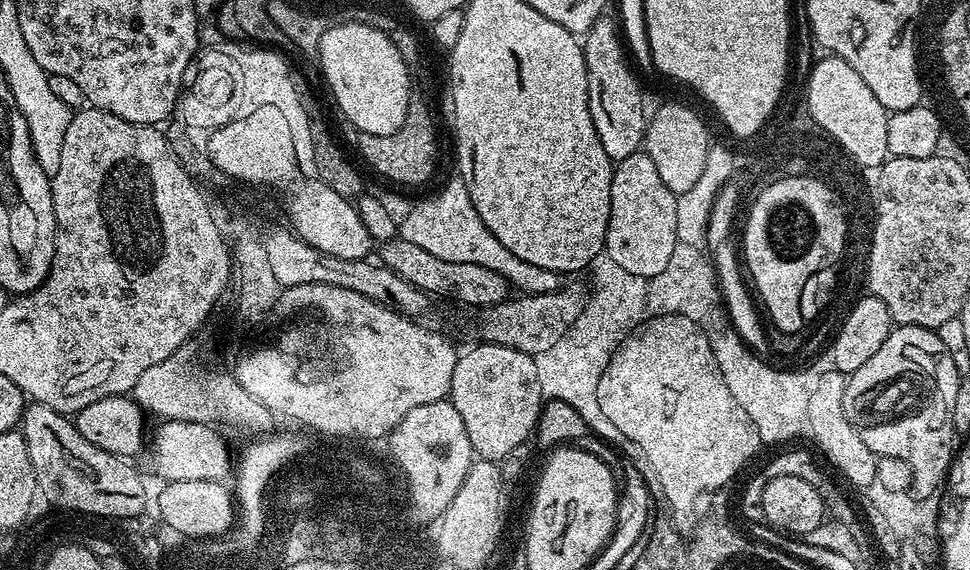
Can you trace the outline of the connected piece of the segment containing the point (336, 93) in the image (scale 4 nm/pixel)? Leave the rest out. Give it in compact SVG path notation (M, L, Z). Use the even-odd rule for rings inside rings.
M336 22L322 36L318 62L324 71L324 80L328 83L341 114L356 127L357 133L388 135L397 132L402 122L406 122L408 103L414 93L406 63L402 60L398 47L394 46L392 36L384 32L386 31L370 24Z

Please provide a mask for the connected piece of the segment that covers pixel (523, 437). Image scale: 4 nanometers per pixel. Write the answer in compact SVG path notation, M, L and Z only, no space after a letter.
M480 342L480 345L466 353L463 351L457 357L448 398L460 414L462 426L466 426L466 438L469 439L473 453L479 459L499 462L506 458L510 450L527 441L536 431L536 420L540 416L544 399L535 357L512 347Z

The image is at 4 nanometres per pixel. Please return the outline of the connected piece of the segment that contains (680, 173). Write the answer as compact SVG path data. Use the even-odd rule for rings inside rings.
M664 104L656 113L651 113L642 148L648 153L650 162L654 162L662 182L666 182L672 192L683 194L696 188L706 166L709 147L708 128L694 109L684 104Z

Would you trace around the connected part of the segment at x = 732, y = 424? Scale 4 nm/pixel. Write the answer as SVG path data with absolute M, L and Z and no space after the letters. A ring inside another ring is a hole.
M666 312L663 316L655 316L640 324L624 337L624 340L616 348L616 353L610 358L610 362L606 366L606 370L602 374L602 378L598 378L598 406L602 410L602 414L613 416L616 424L621 424L624 432L632 435L632 440L638 441L641 447L644 447L654 463L656 463L656 472L658 474L658 488L668 488L670 496L667 498L667 507L673 513L692 512L694 505L699 501L704 493L715 493L720 490L723 484L728 484L740 471L744 468L744 463L762 448L760 435L751 424L750 418L746 414L746 410L742 410L742 406L738 406L738 402L734 402L734 398L730 394L730 390L726 390L726 382L722 378L722 370L718 370L718 362L714 362L714 354L710 350L710 342L706 338L704 328L696 324L689 316L679 316L676 312Z

